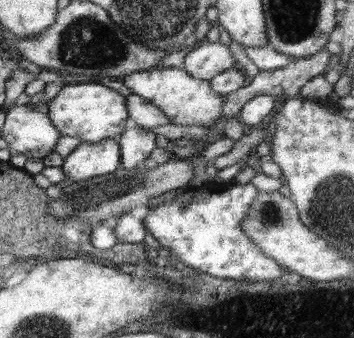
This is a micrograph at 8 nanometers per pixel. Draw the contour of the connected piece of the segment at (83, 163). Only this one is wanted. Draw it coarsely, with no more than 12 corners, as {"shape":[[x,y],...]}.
{"shape":[[116,138],[80,142],[61,169],[76,182],[115,173]]}

